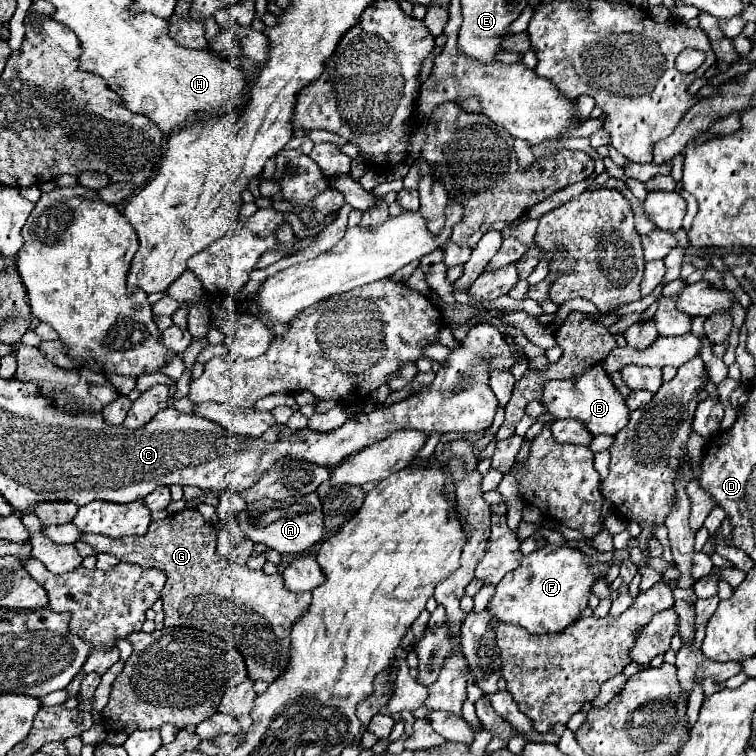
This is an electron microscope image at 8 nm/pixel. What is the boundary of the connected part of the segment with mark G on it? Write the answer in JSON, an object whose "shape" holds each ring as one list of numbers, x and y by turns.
{"shape":[[187,508,175,518,165,518,159,522,151,522,149,532,145,536,126,536,113,539,109,536,89,536,83,534,83,540,91,544,99,552,109,552,123,562,138,564,144,568,159,568,167,574,165,588,161,592,163,600,163,612,165,612,165,626,189,626,197,630,205,630,209,634,215,634,245,658,247,666,247,676,255,680,263,680,271,684,277,680,285,668,289,666,289,648,291,648,291,626,307,612,311,604,311,594,293,594,283,586,283,576,281,574,271,574,267,576,263,570,251,570,247,566,233,564,221,556,215,554,217,548,217,532,215,526,209,524,195,508]]}

